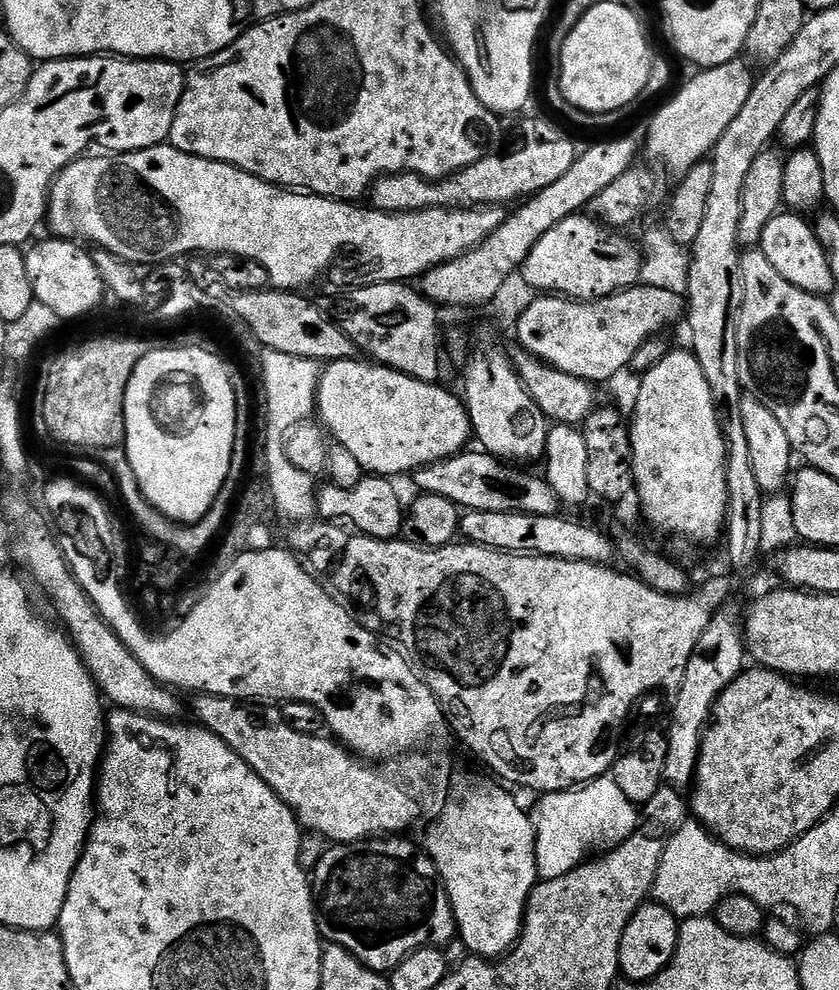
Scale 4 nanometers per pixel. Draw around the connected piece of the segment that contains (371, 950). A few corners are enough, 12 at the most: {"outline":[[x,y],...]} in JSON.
{"outline":[[403,835],[337,844],[320,935],[390,974],[457,939],[436,863]]}

